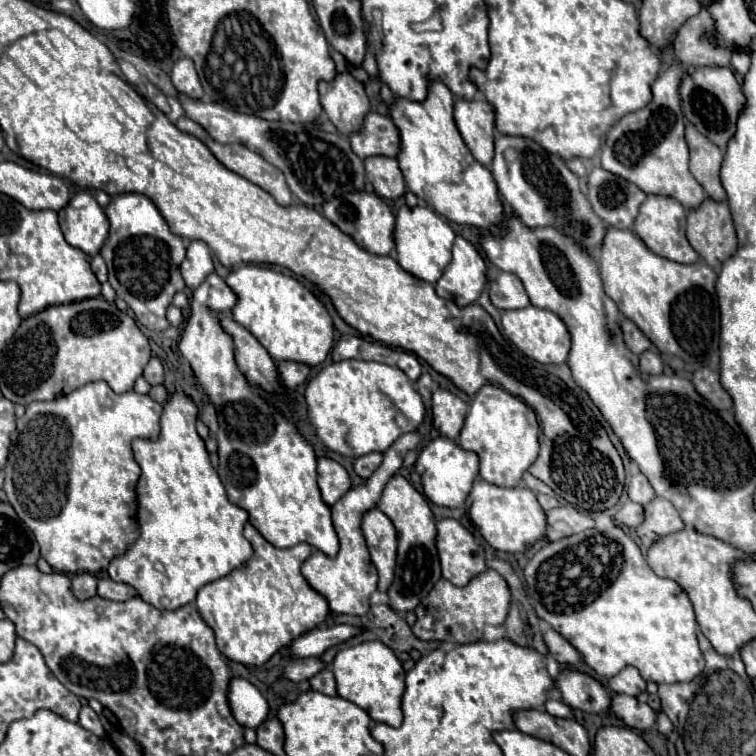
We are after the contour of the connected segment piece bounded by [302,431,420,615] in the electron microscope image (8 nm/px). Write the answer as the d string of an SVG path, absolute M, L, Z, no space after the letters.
M416 431L402 435L402 439L396 439L388 451L384 451L384 461L378 467L378 471L366 481L366 485L360 487L352 487L342 499L338 499L338 503L332 505L332 523L334 529L340 537L340 551L334 559L326 557L322 551L312 551L312 555L304 561L302 565L302 575L308 581L308 585L318 591L330 605L332 613L346 613L346 615L364 615L370 605L368 605L368 595L376 591L376 583L378 583L378 575L376 575L376 567L370 561L364 537L362 537L362 529L360 529L360 521L362 521L362 513L372 509L378 499L380 493L384 489L384 485L388 483L388 479L402 467L402 459L408 453L408 449L416 449L420 443L420 435Z

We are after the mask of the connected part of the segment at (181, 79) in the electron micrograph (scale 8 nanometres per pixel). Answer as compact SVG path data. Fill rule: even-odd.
M182 57L174 63L170 77L172 77L172 83L178 89L178 93L188 95L190 99L202 99L204 91L198 81L198 73L194 69L194 63L188 57Z

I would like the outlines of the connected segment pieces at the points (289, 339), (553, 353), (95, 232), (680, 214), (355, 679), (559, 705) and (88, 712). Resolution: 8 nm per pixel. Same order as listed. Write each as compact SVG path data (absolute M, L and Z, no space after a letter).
M238 265L226 277L238 295L232 317L244 325L274 361L298 361L310 367L324 363L334 345L334 323L324 303L298 279L260 265Z
M528 305L524 309L514 309L514 311L504 311L502 315L502 327L506 337L530 359L538 361L538 363L566 363L568 359L568 351L570 351L570 333L564 325L564 321L548 311L548 309L538 309L534 305Z
M76 193L70 203L58 211L58 217L64 237L72 247L82 249L90 257L100 253L108 239L110 221L90 193Z
M648 195L638 211L638 217L634 219L632 231L642 239L642 243L652 253L656 253L660 257L666 257L676 263L696 263L698 261L696 251L690 247L690 243L686 239L686 211L676 199Z
M368 641L356 647L340 649L332 661L332 671L336 677L338 695L342 699L362 707L374 721L386 723L390 727L402 725L400 697L404 693L404 669L390 647L380 641Z
M546 701L546 711L554 717L562 717L562 719L568 719L572 717L572 709L568 705L564 705L562 701Z
M84 705L84 707L80 709L80 725L82 725L84 729L92 731L92 733L98 735L98 737L106 737L98 713L96 713L92 707L88 707L88 705Z

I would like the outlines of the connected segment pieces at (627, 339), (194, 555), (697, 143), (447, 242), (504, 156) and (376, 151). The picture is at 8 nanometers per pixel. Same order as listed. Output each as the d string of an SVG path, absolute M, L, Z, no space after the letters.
M620 319L620 329L622 329L622 335L624 335L624 343L626 343L626 347L628 347L632 353L640 355L642 351L650 349L652 343L642 335L642 331L638 331L638 327L636 327L632 321Z
M174 391L164 403L164 409L160 415L158 439L132 441L134 459L142 469L142 475L136 487L136 493L138 493L136 517L140 525L140 537L134 543L134 547L130 547L118 559L112 559L108 567L108 573L114 581L132 585L146 603L154 605L160 611L164 609L172 611L192 603L202 585L216 581L220 577L226 577L230 571L238 569L244 561L248 561L252 555L252 547L242 535L244 523L248 521L248 513L228 499L226 489L210 463L208 451L204 447L204 439L196 433L196 417L198 417L198 407L194 399L186 393Z
M686 127L686 139L690 147L690 171L696 181L704 187L704 191L714 201L726 201L726 191L720 183L720 165L722 165L722 151L714 147L704 135L698 135L694 127Z
M400 205L396 213L396 227L394 227L392 237L396 243L396 261L414 277L434 285L440 279L442 269L450 261L450 251L452 251L456 233L446 223L446 219L442 219L432 209L422 207L422 205L416 205L416 207Z
M498 133L496 145L492 175L514 215L530 229L554 227L580 245L590 257L598 257L606 237L606 225L598 219L598 215L594 215L586 195L580 189L578 175L574 175L560 157L550 155L532 139Z
M368 113L364 119L364 129L350 137L354 153L360 159L372 155L398 157L400 153L400 135L394 121L380 113Z

